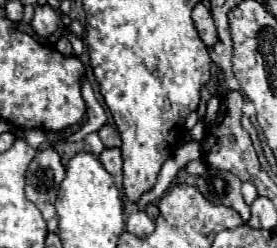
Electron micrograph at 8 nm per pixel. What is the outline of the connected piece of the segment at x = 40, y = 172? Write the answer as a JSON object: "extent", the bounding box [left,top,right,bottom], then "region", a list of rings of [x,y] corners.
{"extent":[25,146,65,232],"region":[[[49,146],[47,150],[37,150],[37,156],[31,160],[27,174],[25,174],[25,196],[41,210],[49,232],[57,232],[57,210],[55,210],[55,198],[57,198],[57,186],[61,184],[65,176],[65,166],[61,162],[61,156]]]}

